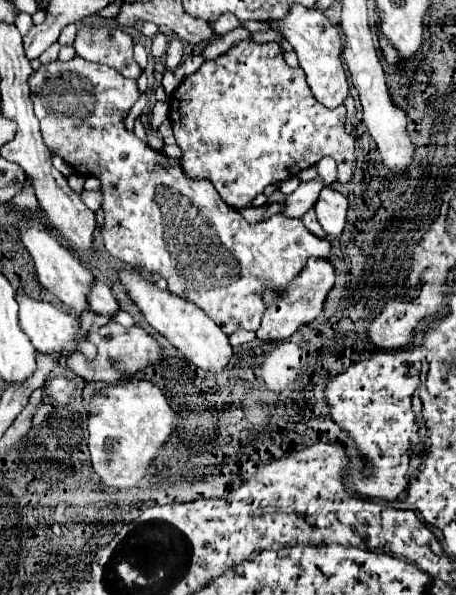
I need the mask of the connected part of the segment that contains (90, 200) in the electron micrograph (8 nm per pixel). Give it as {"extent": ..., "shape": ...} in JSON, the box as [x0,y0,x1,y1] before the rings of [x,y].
{"extent":[80,191,100,211],"shape":[[[82,191],[80,197],[82,197],[82,201],[84,201],[84,205],[86,205],[88,209],[96,211],[96,209],[100,207],[100,193],[98,193],[98,191]]]}

